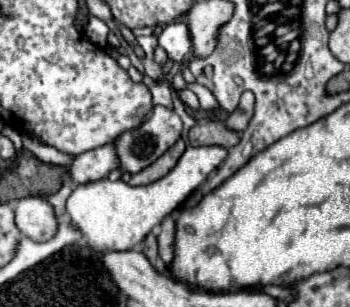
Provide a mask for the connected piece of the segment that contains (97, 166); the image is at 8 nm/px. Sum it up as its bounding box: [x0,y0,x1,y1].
[70,142,120,184]

